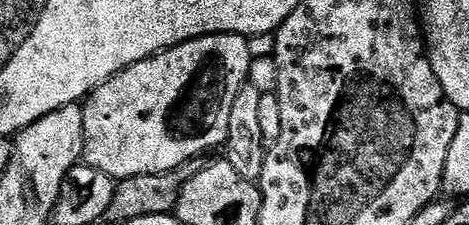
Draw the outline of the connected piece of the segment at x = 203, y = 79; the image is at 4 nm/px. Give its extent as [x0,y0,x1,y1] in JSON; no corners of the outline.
[82,32,250,181]

